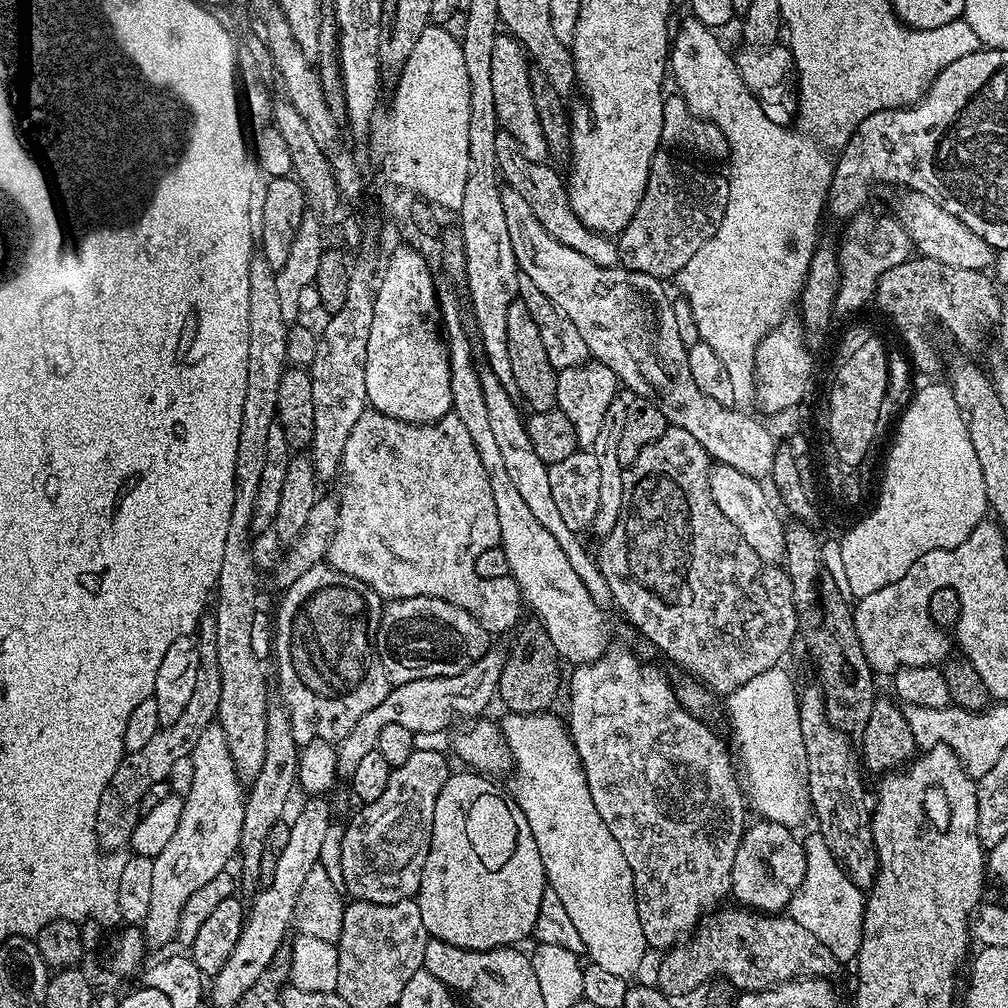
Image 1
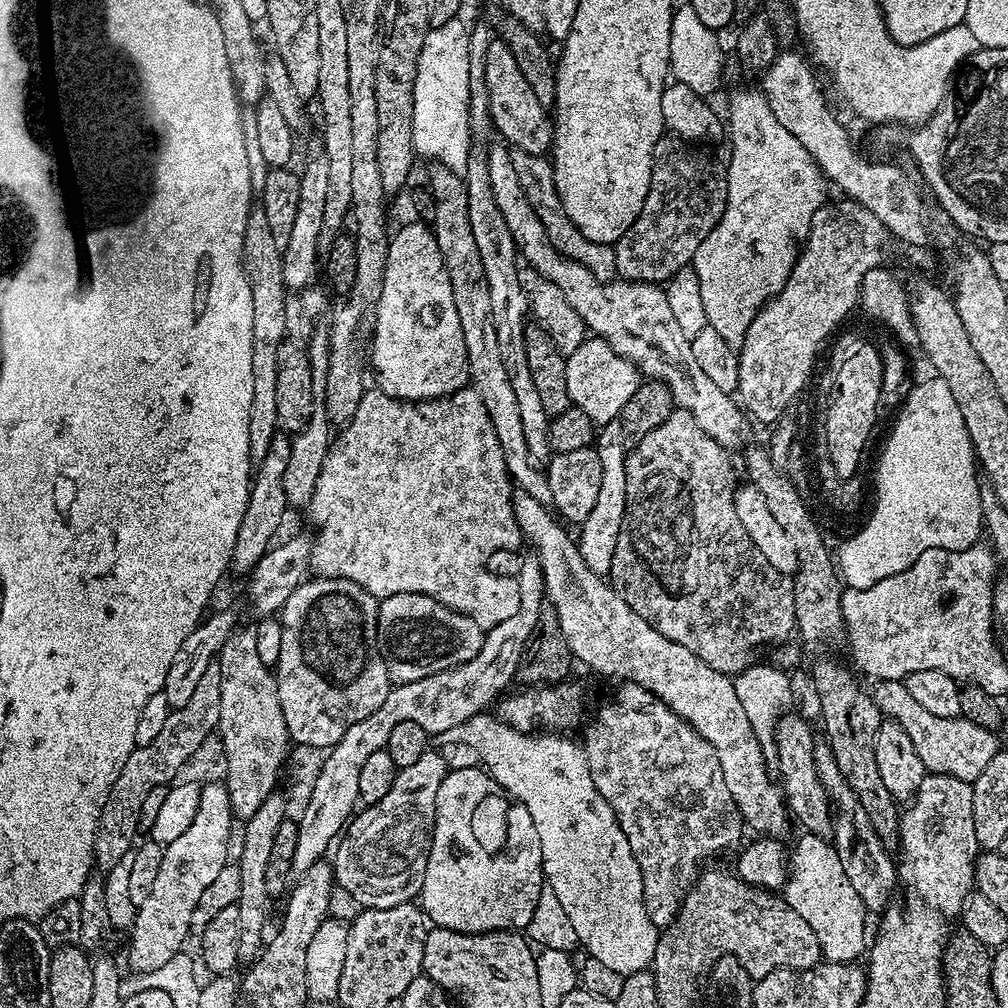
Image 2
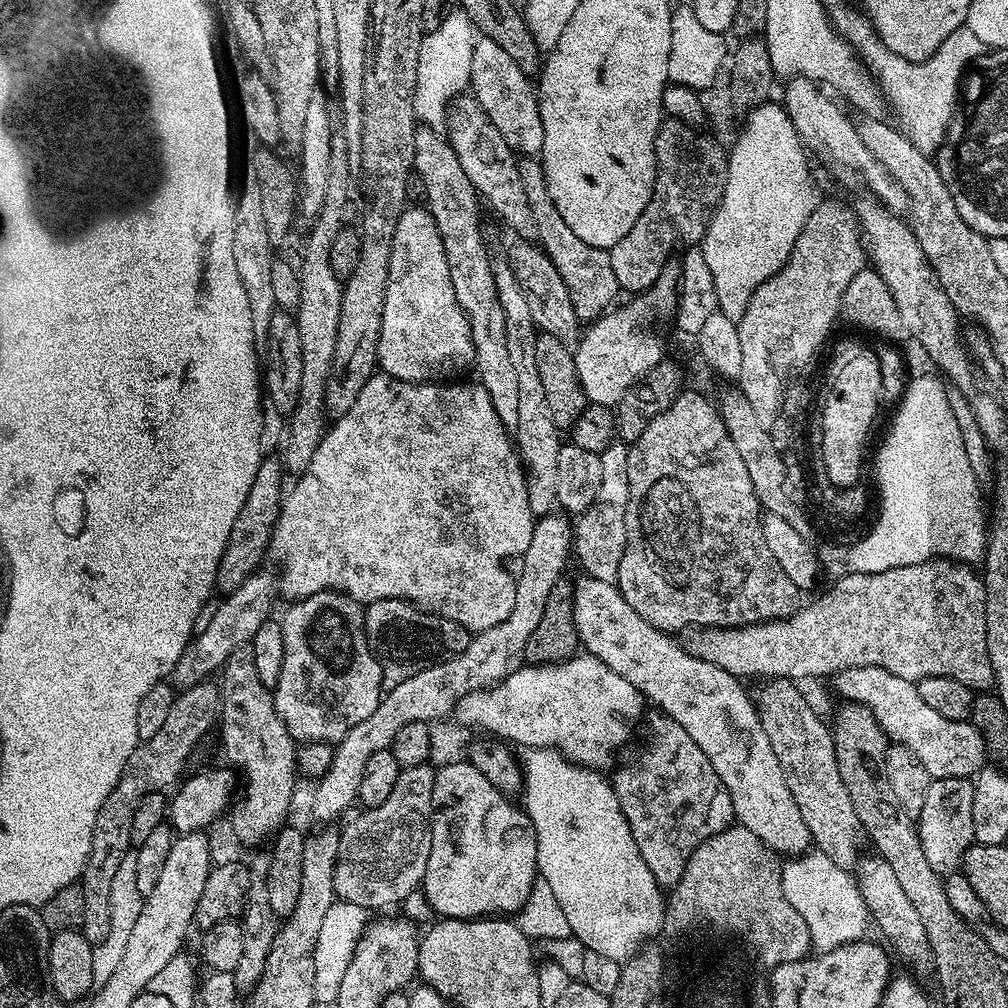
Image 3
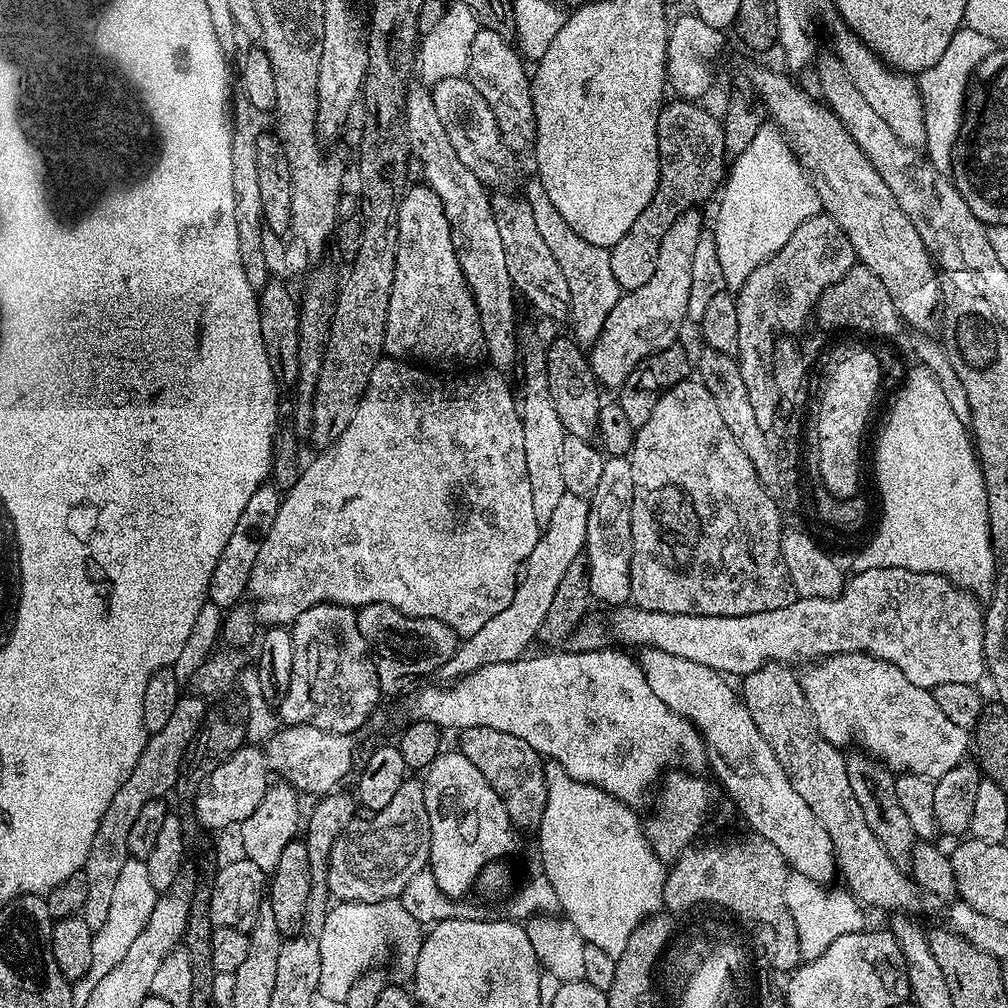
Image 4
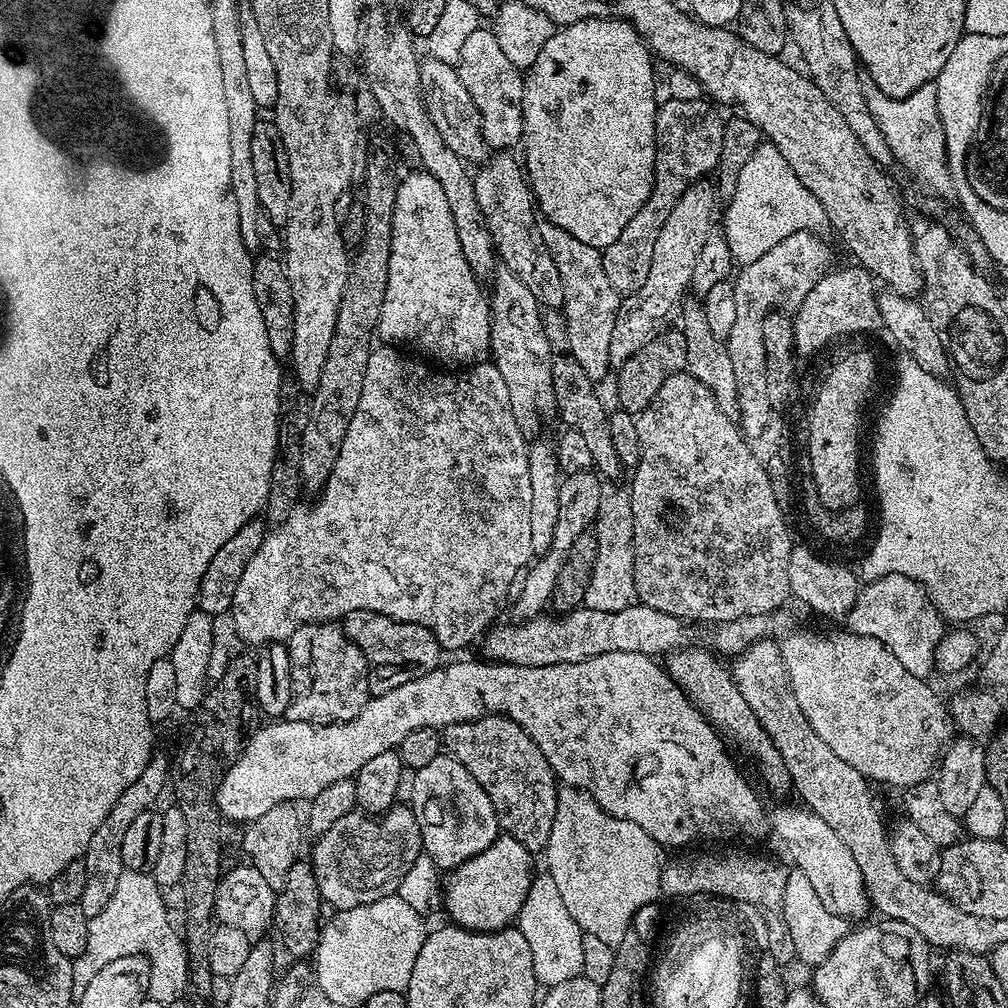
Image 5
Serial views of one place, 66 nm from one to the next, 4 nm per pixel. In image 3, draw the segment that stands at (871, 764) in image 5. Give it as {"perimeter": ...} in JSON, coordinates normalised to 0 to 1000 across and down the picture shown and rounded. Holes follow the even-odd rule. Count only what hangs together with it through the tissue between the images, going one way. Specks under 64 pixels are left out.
{"perimeter":[[[871,662],[840,663],[828,668],[828,675],[832,693],[861,702],[878,731],[885,738],[899,740],[910,756],[919,760],[925,774],[964,772],[977,761],[978,747],[972,725],[960,714],[935,712],[935,708],[915,696],[906,676]]]}

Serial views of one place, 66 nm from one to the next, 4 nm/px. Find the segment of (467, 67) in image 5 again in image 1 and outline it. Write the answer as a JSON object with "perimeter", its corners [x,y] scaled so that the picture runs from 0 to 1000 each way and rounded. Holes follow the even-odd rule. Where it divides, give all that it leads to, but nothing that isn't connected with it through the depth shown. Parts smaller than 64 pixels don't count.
{"perimeter":[[[503,34],[493,35],[490,52],[486,54],[486,78],[490,89],[490,109],[495,126],[507,133],[514,141],[518,153],[526,161],[541,162],[545,158],[542,133],[534,122],[534,109],[530,109],[530,93],[526,93],[528,71],[526,62],[516,43]]]}

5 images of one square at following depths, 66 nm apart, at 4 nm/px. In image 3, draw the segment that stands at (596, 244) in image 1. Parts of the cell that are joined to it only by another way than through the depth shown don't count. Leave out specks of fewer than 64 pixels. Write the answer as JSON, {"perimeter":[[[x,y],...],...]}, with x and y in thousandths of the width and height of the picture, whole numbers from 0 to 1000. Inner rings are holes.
{"perimeter":[[[517,158],[514,162],[514,173],[518,176],[522,200],[526,200],[526,212],[530,212],[531,237],[546,256],[546,260],[550,260],[554,272],[558,272],[558,280],[562,280],[565,300],[569,300],[572,318],[586,319],[598,313],[606,303],[603,301],[610,296],[611,290],[616,289],[613,276],[609,276],[609,264],[605,264],[602,249],[586,238],[573,236],[573,232],[569,232],[569,228],[565,228],[565,224],[558,220],[558,212],[554,212],[554,204],[550,204],[546,196],[546,188],[542,185],[535,158]]]}

